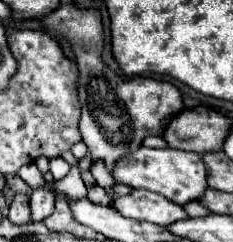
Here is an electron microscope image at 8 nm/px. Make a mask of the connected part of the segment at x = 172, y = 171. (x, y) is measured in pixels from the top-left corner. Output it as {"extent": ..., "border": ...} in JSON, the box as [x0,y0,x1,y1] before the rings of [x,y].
{"extent":[112,146,208,206],"border":[[[142,146],[138,148],[138,152],[126,156],[124,160],[118,160],[112,176],[116,182],[128,184],[132,188],[158,192],[180,206],[200,200],[200,196],[204,196],[208,188],[208,170],[204,166],[202,156],[196,152],[184,152],[184,150],[172,150],[172,148],[154,150],[154,148]]]}

